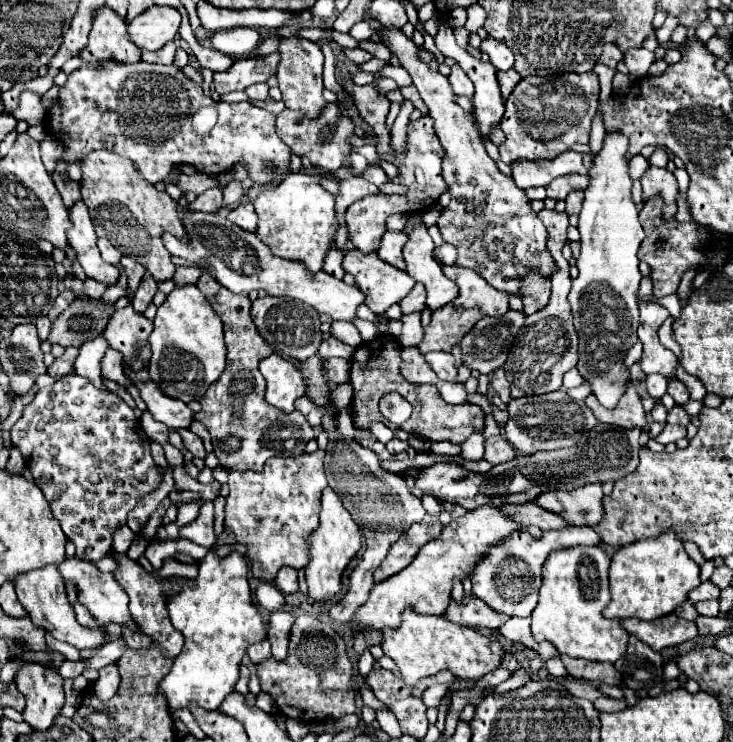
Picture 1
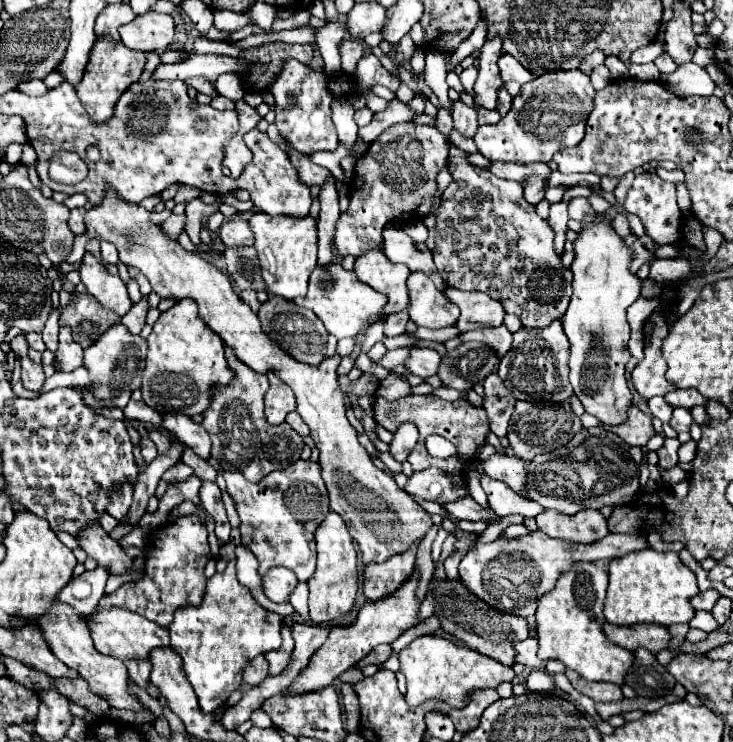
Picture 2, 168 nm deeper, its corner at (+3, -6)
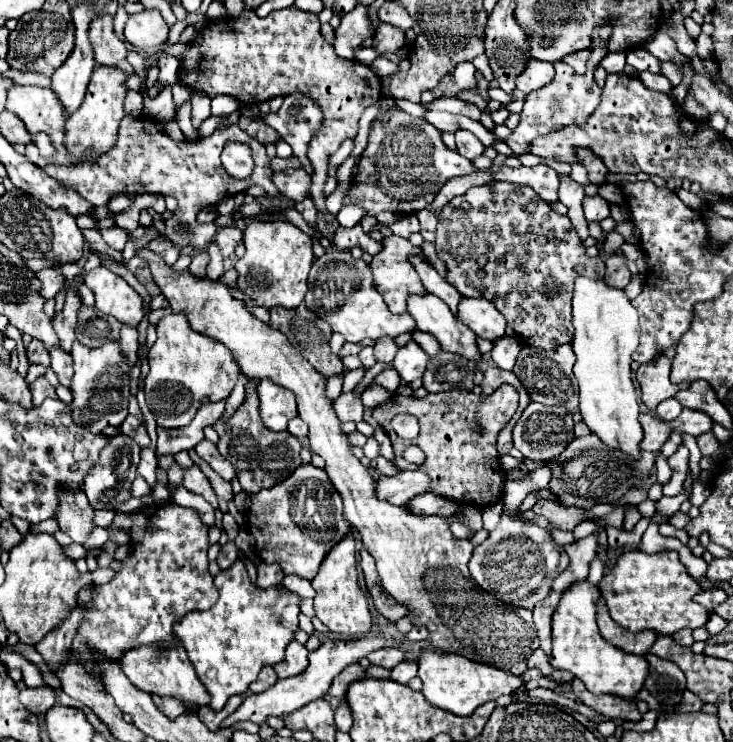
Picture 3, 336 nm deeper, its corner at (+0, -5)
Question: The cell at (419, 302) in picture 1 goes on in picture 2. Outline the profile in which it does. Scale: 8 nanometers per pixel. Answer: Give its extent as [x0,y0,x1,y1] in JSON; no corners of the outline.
[384,309,408,335]

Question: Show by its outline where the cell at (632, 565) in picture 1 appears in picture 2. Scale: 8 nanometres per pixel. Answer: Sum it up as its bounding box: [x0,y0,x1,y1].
[604,547,698,625]

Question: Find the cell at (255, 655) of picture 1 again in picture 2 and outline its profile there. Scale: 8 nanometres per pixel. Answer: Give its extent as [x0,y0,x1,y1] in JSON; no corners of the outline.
[244,655,268,685]

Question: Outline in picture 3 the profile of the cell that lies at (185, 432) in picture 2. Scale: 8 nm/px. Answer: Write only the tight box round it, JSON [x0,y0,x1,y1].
[195,440,237,482]

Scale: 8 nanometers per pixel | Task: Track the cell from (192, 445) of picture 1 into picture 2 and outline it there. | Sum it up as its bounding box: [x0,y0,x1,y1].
[182,447,218,481]

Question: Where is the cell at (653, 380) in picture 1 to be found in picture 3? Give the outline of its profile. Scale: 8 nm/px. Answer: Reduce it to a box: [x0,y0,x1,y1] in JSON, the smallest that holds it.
[657,398,683,422]

